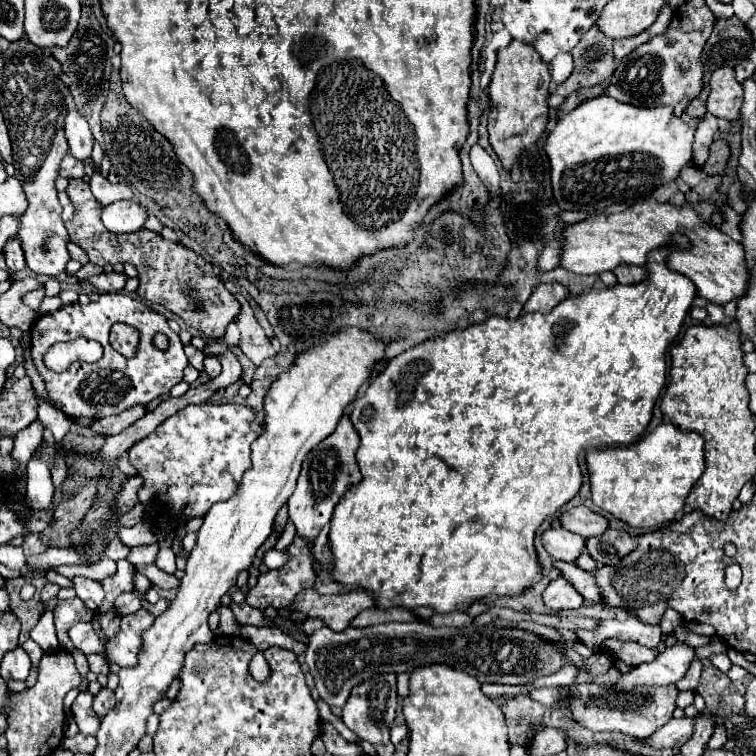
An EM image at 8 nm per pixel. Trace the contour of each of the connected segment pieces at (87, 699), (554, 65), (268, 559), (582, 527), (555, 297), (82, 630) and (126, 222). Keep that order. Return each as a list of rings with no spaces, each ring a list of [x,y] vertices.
[[[83,691],[77,695],[77,699],[71,705],[73,719],[83,735],[95,735],[97,727],[99,727],[99,717],[91,709],[91,703],[93,703],[93,695],[89,691]]]
[[[561,53],[557,55],[557,59],[551,61],[551,77],[555,85],[561,85],[571,73],[573,73],[573,59],[571,53]]]
[[[269,549],[265,551],[263,555],[263,563],[269,567],[269,569],[281,569],[285,563],[287,563],[287,551],[279,551],[279,549]]]
[[[585,505],[573,507],[567,513],[561,515],[561,523],[567,531],[573,531],[585,539],[589,537],[599,537],[607,531],[607,519],[595,511],[591,511]]]
[[[541,283],[539,287],[533,289],[529,301],[523,307],[523,313],[551,313],[551,309],[555,305],[559,305],[563,299],[567,299],[569,291],[565,287],[561,287],[559,283]]]
[[[75,623],[71,629],[69,629],[69,637],[73,641],[73,645],[83,651],[85,655],[87,653],[99,653],[99,655],[105,655],[105,643],[101,643],[101,639],[97,637],[95,629],[91,623]]]
[[[115,201],[103,207],[103,225],[113,233],[135,233],[143,227],[147,211],[137,201]]]

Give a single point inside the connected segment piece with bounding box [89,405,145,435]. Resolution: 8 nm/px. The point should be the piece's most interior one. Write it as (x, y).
(108, 425)

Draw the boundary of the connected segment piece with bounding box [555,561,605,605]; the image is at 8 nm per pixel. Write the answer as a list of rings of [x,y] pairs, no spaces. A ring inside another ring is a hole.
[[[555,561],[555,567],[561,571],[561,575],[569,577],[571,583],[577,587],[577,591],[581,591],[581,595],[585,599],[591,599],[593,603],[599,603],[599,605],[605,605],[603,603],[603,595],[601,595],[601,589],[595,581],[595,577],[583,569],[579,569],[575,563],[563,563],[563,561]]]

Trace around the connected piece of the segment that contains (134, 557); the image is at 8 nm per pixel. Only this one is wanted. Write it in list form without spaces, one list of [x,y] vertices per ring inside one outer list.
[[[159,544],[140,545],[131,549],[127,561],[133,563],[133,565],[143,565],[143,563],[155,563],[155,557],[157,557],[157,551],[159,551]]]

